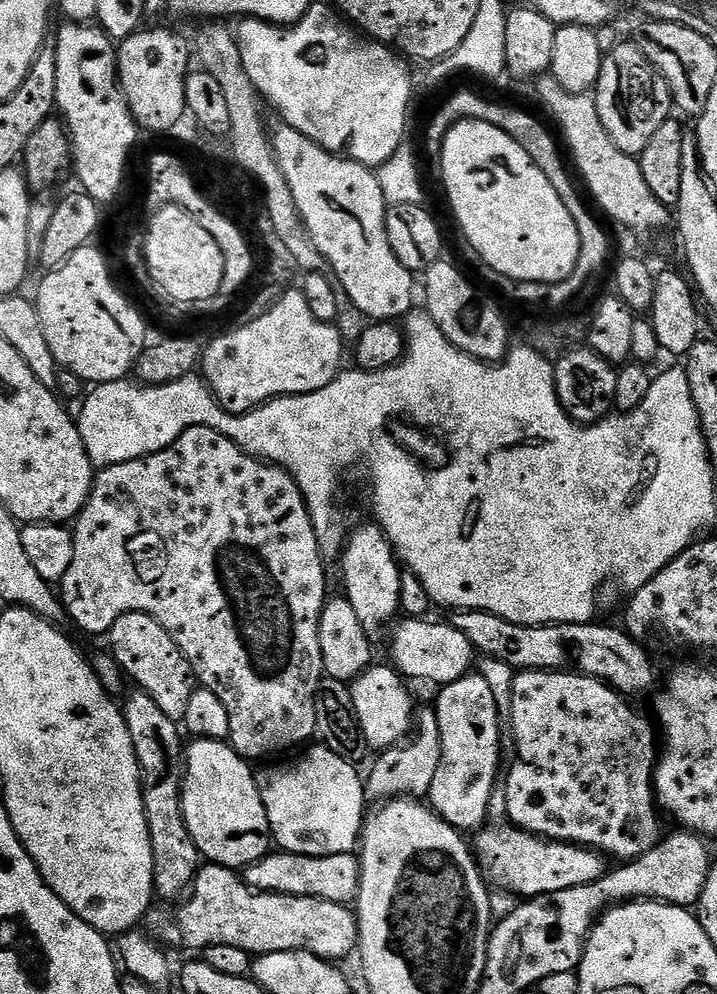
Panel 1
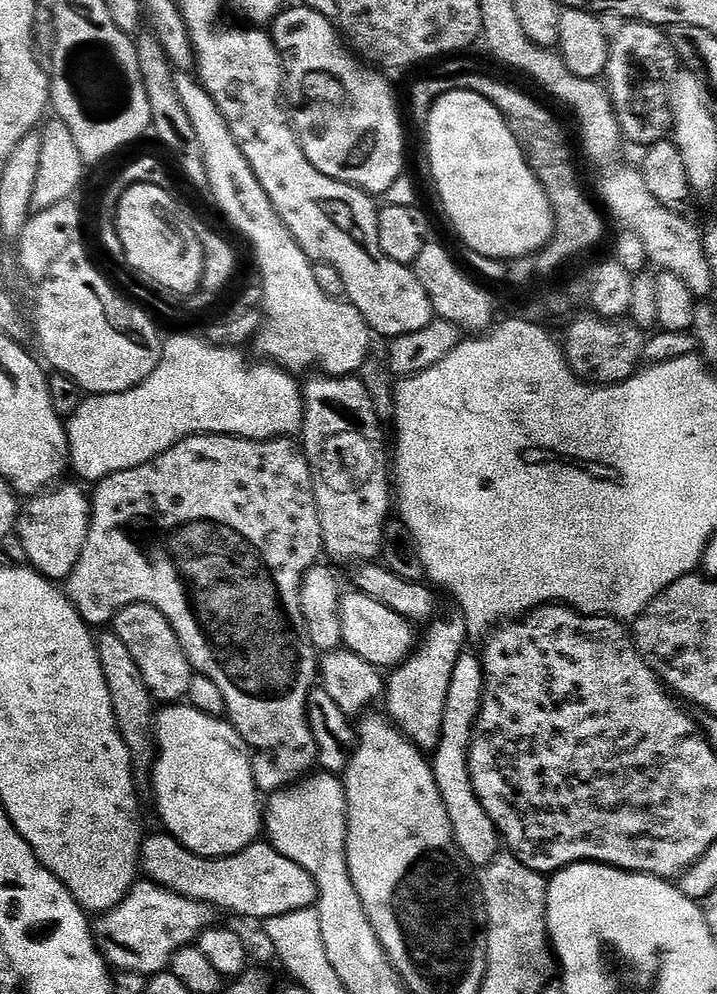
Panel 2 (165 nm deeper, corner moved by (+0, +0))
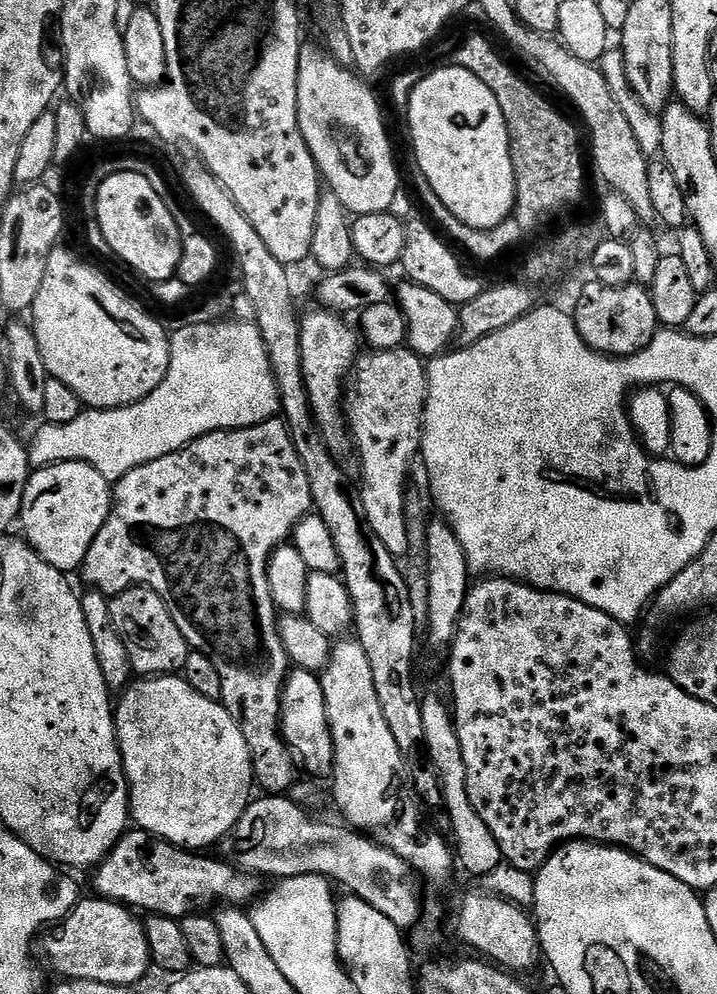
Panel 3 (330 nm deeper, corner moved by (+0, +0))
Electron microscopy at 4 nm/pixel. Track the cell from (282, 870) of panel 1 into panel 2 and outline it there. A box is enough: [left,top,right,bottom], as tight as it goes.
[139,834,316,922]

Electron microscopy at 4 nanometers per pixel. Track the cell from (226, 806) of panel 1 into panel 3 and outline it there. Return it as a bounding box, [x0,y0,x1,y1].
[114,674,254,850]

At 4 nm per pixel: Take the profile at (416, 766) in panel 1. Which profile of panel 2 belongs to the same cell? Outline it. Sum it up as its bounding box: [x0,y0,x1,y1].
[386,610,470,753]

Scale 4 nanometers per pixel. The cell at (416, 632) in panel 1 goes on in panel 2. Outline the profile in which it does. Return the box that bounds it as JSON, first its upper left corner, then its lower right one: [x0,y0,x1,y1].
[340,590,418,670]

